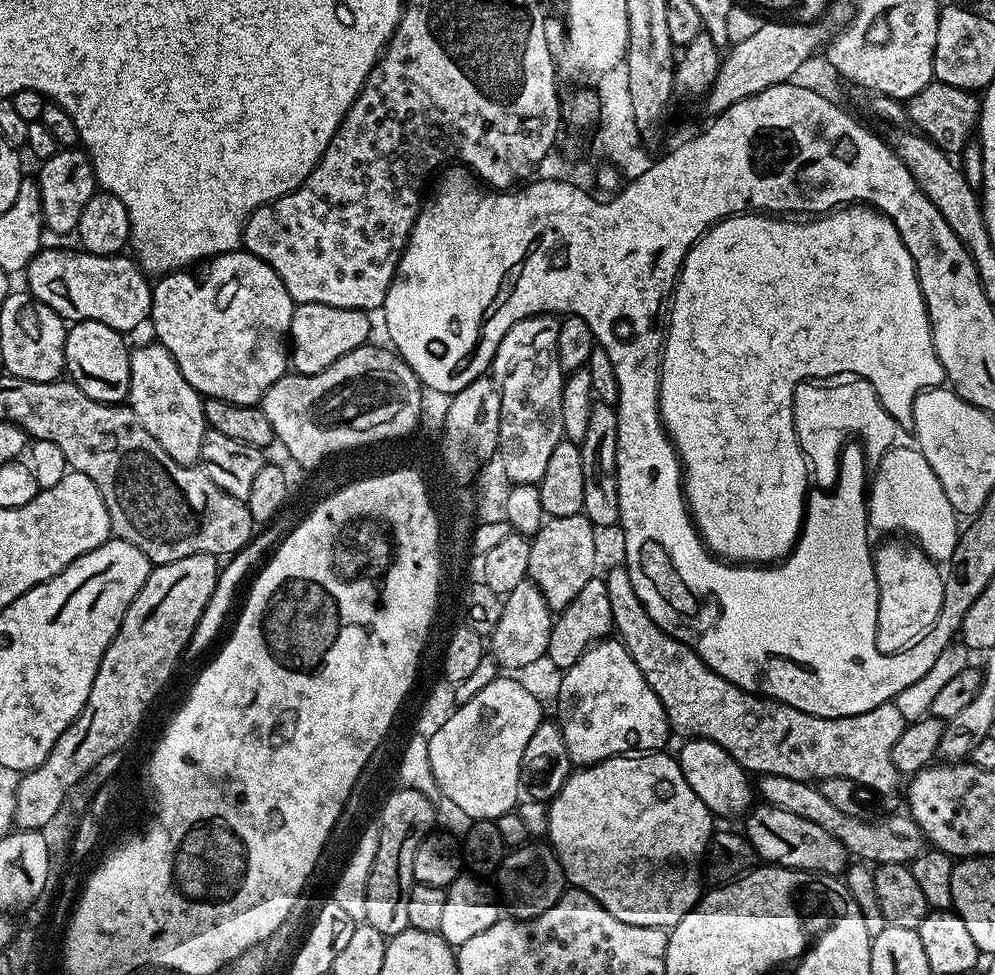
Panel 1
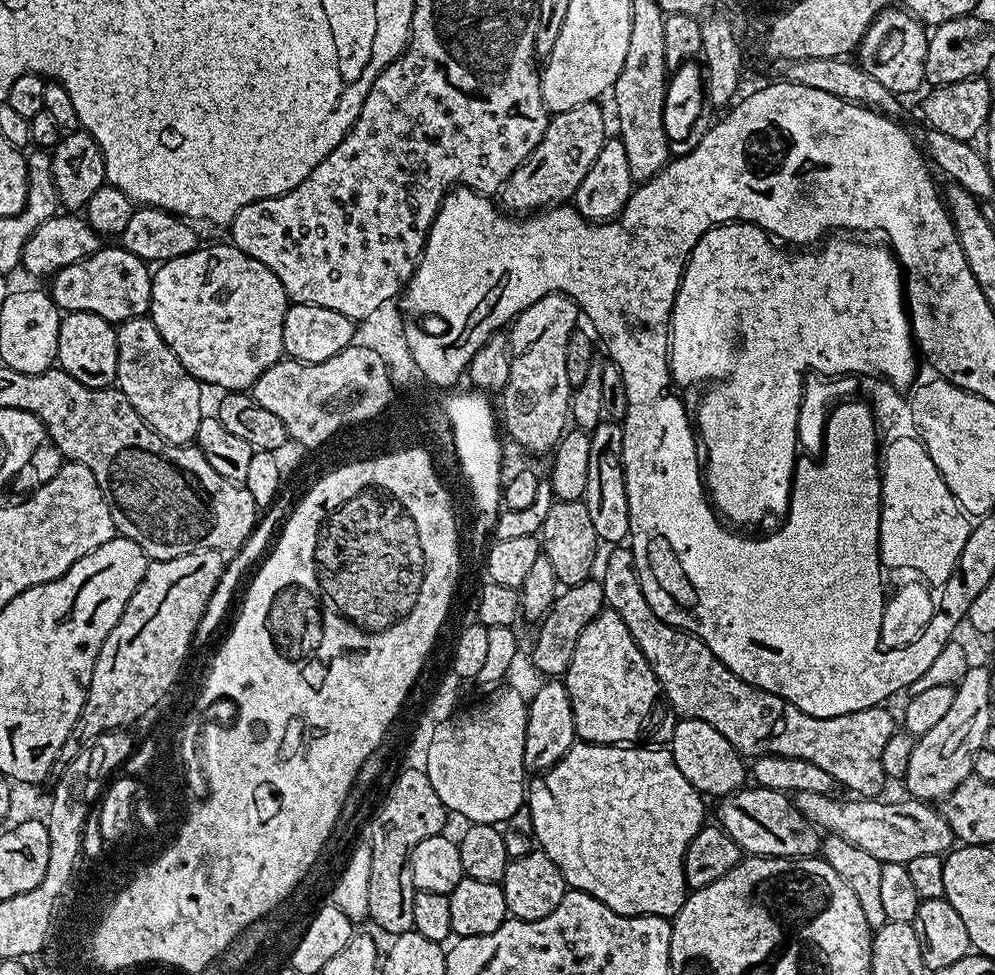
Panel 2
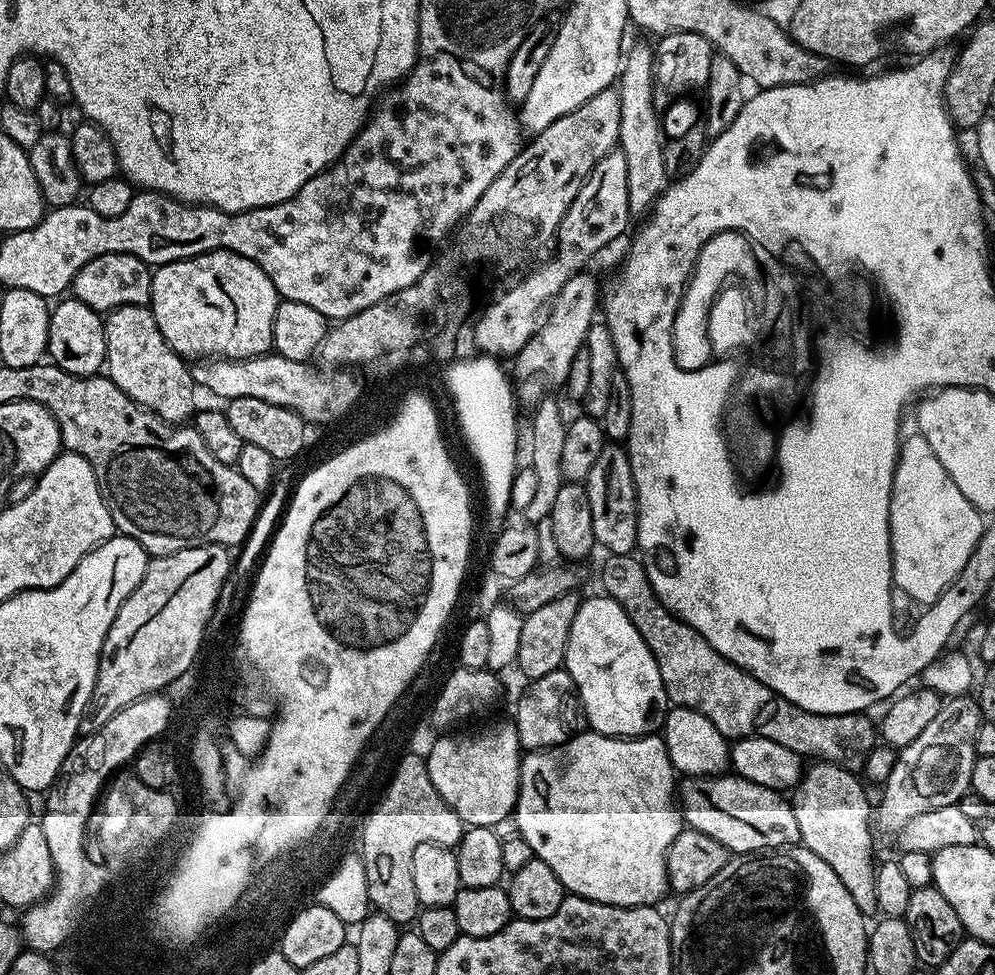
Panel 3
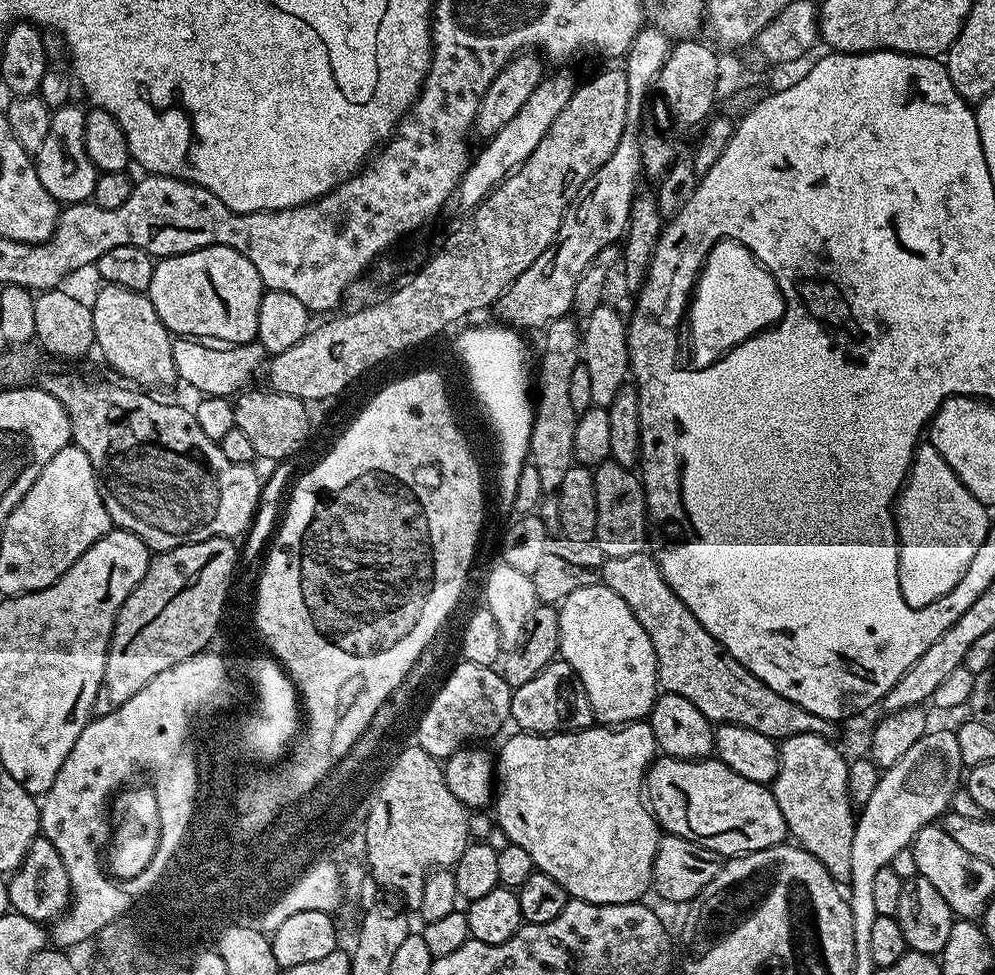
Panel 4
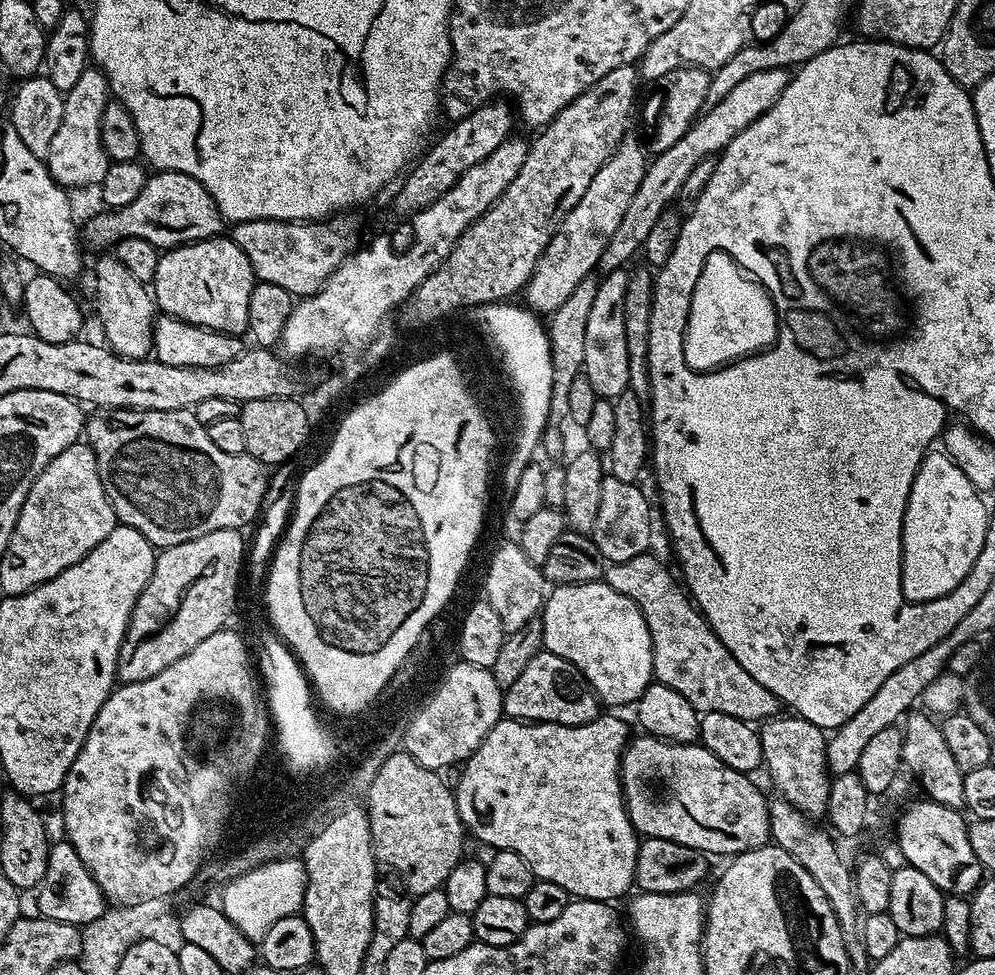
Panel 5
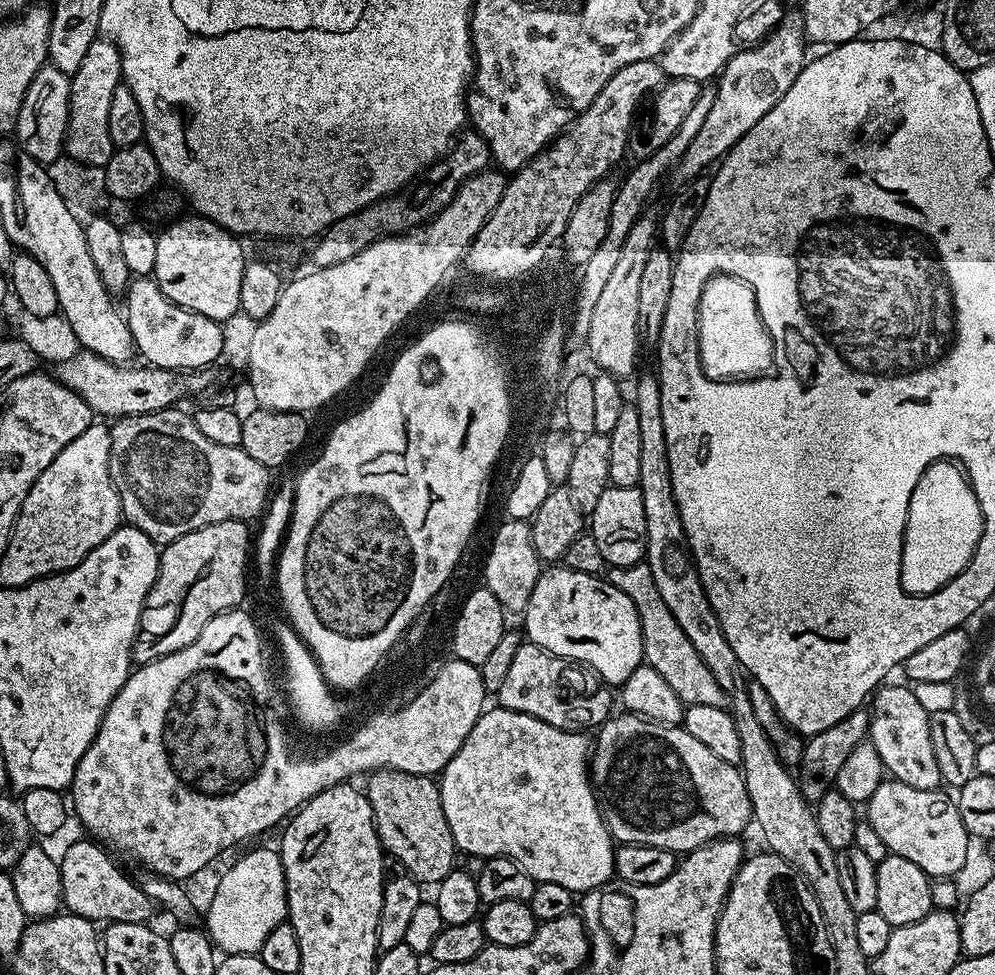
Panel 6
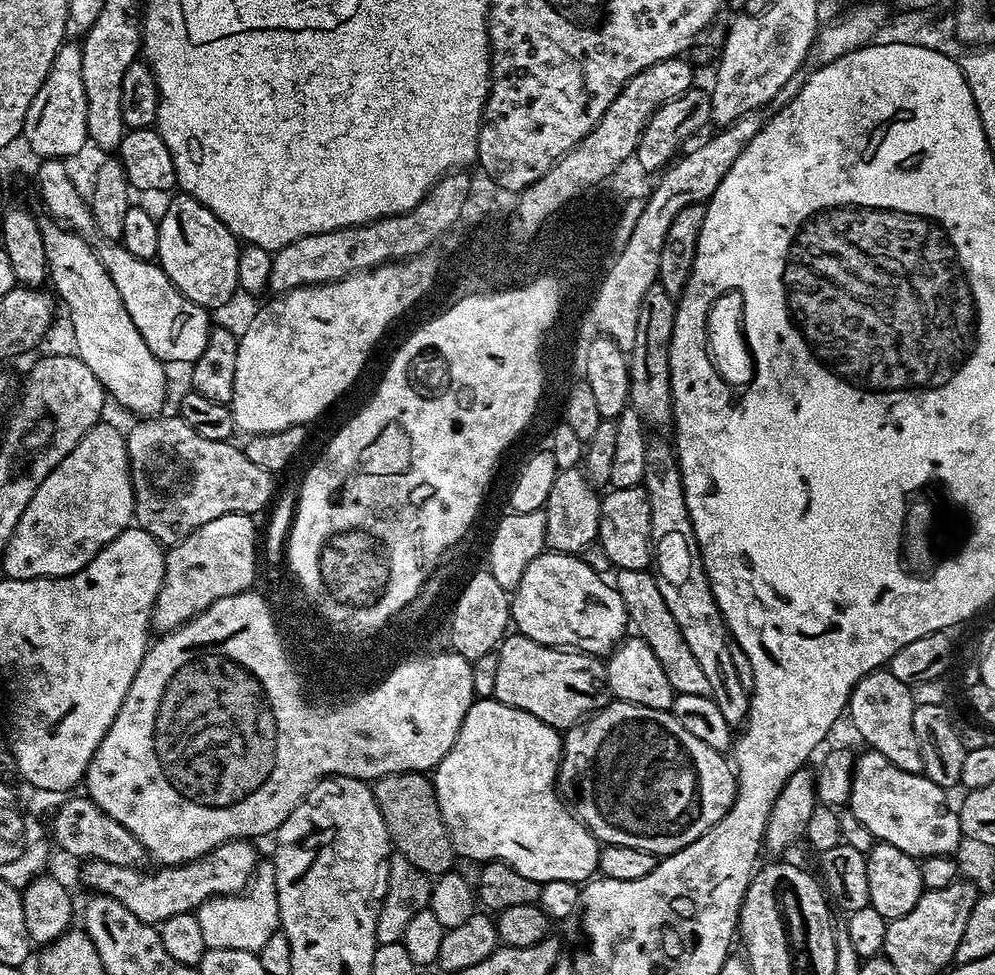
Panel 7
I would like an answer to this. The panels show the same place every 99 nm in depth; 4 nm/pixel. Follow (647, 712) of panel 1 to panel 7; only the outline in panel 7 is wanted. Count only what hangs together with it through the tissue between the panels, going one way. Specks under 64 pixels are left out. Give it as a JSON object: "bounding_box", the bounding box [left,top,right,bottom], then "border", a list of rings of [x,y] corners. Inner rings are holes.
{"bounding_box":[510,550,630,658],"border":[[[551,550],[541,552],[538,558],[534,558],[534,562],[530,562],[530,566],[526,566],[522,582],[518,582],[510,596],[510,620],[519,635],[534,642],[551,648],[586,652],[589,656],[601,658],[607,657],[625,639],[630,628],[628,611],[616,587],[605,577],[590,570],[590,566],[586,566],[579,555]]]}

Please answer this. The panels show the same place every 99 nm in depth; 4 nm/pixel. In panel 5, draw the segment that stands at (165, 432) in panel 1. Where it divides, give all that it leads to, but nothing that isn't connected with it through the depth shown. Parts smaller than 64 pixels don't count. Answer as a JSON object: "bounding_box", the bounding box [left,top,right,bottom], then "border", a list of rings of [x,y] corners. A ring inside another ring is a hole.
{"bounding_box":[96,254,158,360],"border":[[[100,254],[96,260],[96,316],[104,331],[103,343],[118,356],[143,360],[152,352],[152,325],[158,309],[153,293],[138,282],[114,254]]]}

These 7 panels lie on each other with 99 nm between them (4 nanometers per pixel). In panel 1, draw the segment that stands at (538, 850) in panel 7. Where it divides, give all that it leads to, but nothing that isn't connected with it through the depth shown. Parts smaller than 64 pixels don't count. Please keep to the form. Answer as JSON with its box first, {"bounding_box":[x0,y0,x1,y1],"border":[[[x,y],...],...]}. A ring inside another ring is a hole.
{"bounding_box":[546,750,714,930],"border":[[[657,750],[643,754],[611,756],[609,760],[603,760],[597,764],[577,767],[569,775],[562,790],[556,792],[556,797],[547,801],[548,832],[546,840],[552,851],[556,853],[558,862],[564,871],[565,881],[573,889],[590,894],[602,907],[610,910],[610,914],[614,914],[614,918],[618,918],[622,922],[630,922],[630,926],[654,926],[670,930],[675,924],[682,922],[682,918],[686,918],[686,914],[690,914],[690,910],[696,907],[696,903],[700,901],[702,865],[714,831],[714,825],[712,825],[714,817],[702,802],[702,798],[698,798],[698,794],[694,794],[694,790],[690,790],[690,782],[686,782],[686,778],[682,774],[679,759],[675,755],[667,756],[666,753],[667,751]]]}

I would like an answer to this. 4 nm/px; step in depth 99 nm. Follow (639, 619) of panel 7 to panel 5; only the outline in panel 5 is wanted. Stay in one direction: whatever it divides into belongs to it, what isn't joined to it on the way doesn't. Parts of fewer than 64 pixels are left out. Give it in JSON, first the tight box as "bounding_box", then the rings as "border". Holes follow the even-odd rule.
{"bounding_box":[603,551,780,724],"border":[[[651,551],[641,556],[626,558],[626,562],[608,564],[604,569],[603,583],[609,584],[618,594],[626,594],[646,618],[652,643],[652,675],[670,690],[678,690],[697,712],[721,712],[751,724],[761,723],[776,716],[780,703],[770,690],[747,674],[746,670],[722,646],[712,633],[712,627],[692,603],[687,591],[671,577],[667,566],[652,556]]]}

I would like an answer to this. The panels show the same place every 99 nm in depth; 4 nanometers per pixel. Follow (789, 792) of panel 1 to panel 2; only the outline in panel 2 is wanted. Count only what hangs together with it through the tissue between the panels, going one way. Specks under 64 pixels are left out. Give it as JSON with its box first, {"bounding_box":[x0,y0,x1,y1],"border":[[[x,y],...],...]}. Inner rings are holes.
{"bounding_box":[794,793,954,864],"border":[[[795,793],[794,803],[799,812],[821,833],[846,838],[858,850],[874,854],[881,864],[906,864],[921,854],[935,856],[947,853],[953,847],[954,837],[946,818],[931,803],[915,798],[904,798],[901,804],[887,804],[874,798],[835,800],[832,794]]]}

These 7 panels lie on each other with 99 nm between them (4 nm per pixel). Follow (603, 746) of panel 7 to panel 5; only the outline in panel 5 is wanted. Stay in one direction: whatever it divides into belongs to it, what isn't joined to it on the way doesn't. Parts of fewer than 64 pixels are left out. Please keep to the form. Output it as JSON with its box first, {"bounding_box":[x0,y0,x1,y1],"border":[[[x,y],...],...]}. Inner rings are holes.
{"bounding_box":[620,734,772,858],"border":[[[640,734],[637,740],[636,737],[629,739],[624,755],[620,757],[620,783],[624,794],[624,808],[627,810],[630,822],[636,828],[637,833],[641,837],[653,836],[654,838],[666,838],[670,842],[682,842],[682,846],[697,848],[700,852],[711,854],[713,857],[716,855],[724,856],[723,858],[731,858],[737,856],[740,852],[745,852],[751,848],[760,848],[763,844],[769,843],[772,834],[770,818],[768,817],[769,801],[767,799],[764,800],[759,786],[752,780],[755,779],[751,775],[738,770],[730,770],[730,766],[726,766],[726,762],[714,758],[714,754],[710,754],[710,750],[706,750],[703,744],[699,742],[694,744],[674,744],[671,740],[659,740],[656,736]]]}

